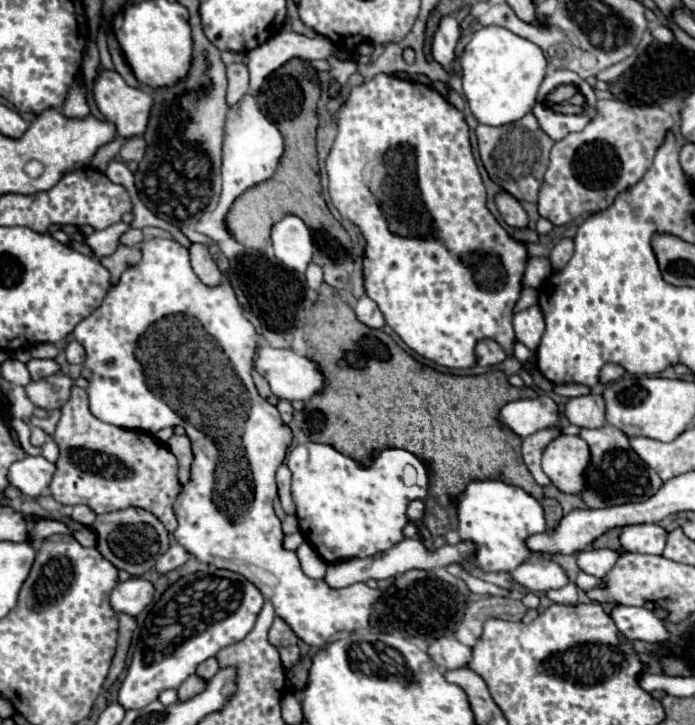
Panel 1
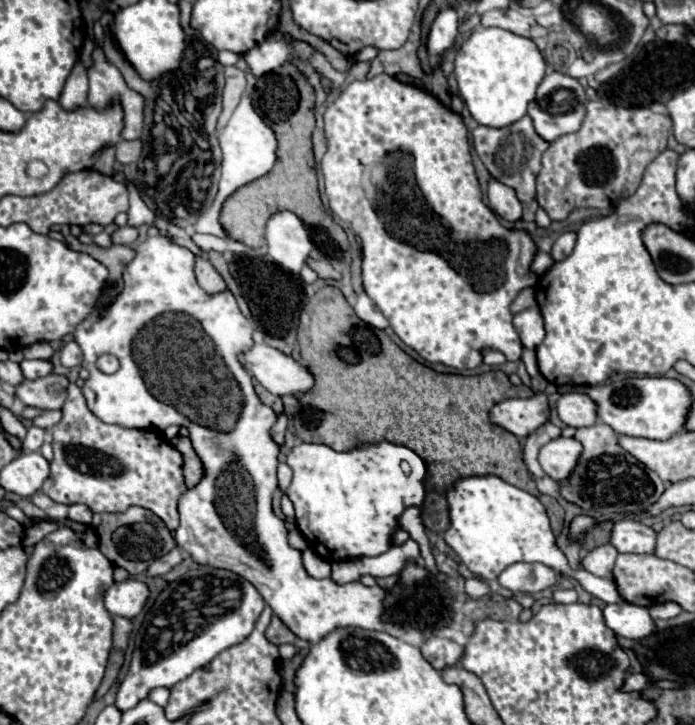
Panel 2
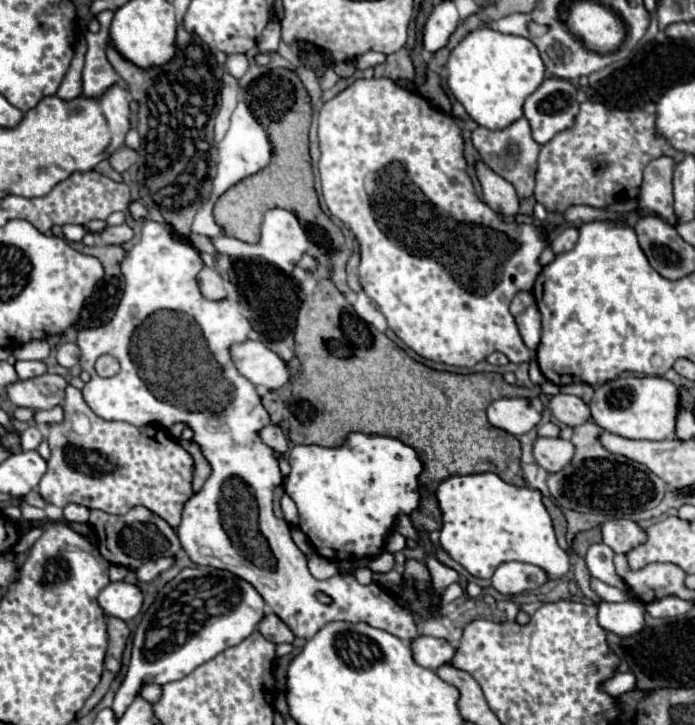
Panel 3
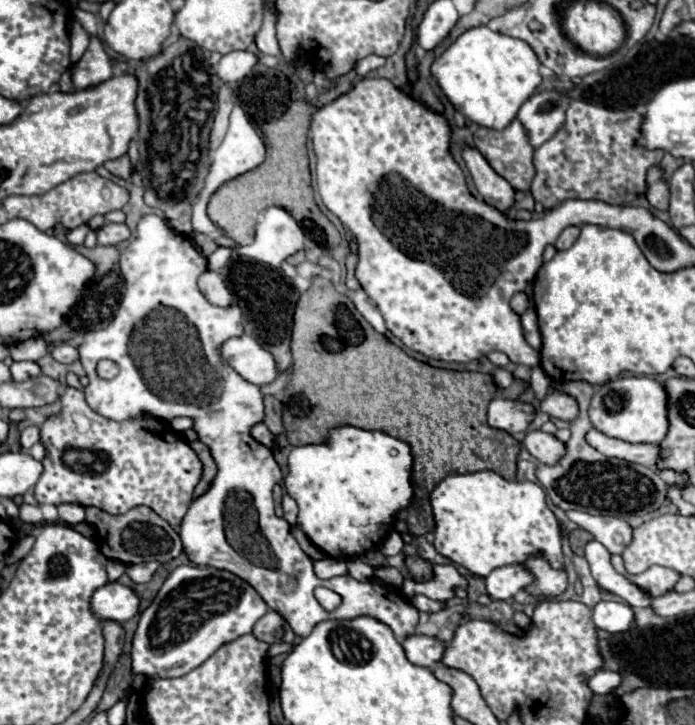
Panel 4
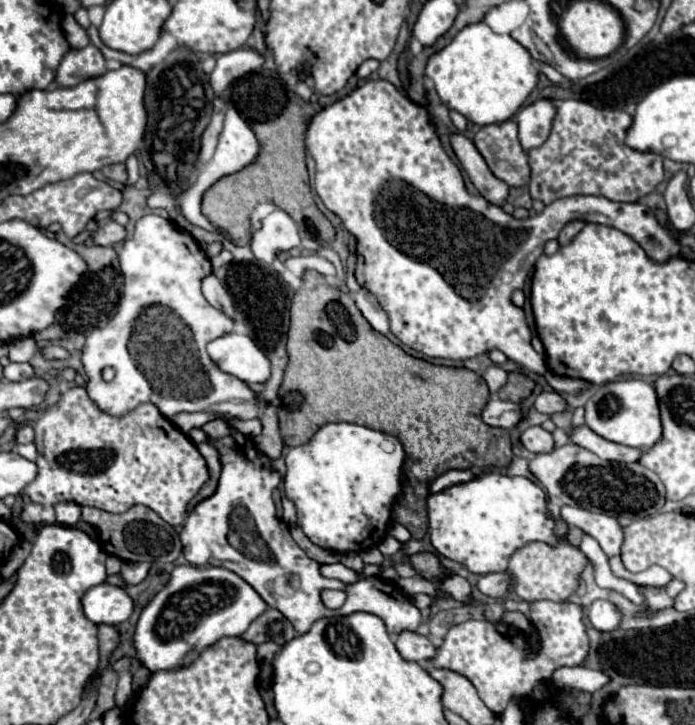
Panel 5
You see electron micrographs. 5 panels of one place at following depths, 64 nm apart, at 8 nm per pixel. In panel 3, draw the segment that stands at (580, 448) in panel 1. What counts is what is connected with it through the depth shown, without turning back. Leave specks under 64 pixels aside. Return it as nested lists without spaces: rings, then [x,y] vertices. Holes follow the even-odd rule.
[[[538,436],[532,444],[532,454],[536,456],[536,462],[544,470],[558,472],[574,456],[574,444],[562,438],[540,438]]]

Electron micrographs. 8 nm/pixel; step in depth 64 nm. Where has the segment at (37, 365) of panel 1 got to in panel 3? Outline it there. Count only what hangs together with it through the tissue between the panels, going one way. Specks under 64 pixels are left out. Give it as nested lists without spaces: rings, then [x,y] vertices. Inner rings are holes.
[[[16,362],[14,370],[18,374],[18,380],[28,380],[28,378],[36,378],[40,374],[46,372],[44,362]]]

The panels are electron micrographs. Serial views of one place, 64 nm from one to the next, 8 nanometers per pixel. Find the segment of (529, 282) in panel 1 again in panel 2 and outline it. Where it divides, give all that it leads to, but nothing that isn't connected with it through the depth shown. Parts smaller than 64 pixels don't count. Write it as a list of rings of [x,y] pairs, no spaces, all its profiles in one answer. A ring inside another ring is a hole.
[[[538,252],[538,256],[534,258],[534,264],[532,264],[532,270],[534,270],[538,276],[542,276],[552,264],[554,264],[554,260],[552,260],[550,254],[546,254],[546,252]]]

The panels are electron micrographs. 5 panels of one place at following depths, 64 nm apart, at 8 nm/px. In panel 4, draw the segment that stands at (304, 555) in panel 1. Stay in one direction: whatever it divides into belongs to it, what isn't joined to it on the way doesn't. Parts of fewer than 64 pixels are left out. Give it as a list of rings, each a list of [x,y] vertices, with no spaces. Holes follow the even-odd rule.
[[[336,558],[316,560],[314,570],[316,570],[318,578],[334,578],[334,576],[346,576],[348,574],[348,568],[346,568],[344,560],[336,560]]]

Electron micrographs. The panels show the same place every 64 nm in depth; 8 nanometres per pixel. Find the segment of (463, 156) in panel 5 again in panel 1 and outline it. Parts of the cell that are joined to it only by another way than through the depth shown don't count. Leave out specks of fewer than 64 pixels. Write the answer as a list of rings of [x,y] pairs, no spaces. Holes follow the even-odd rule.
[[[500,190],[494,196],[494,200],[496,200],[496,206],[498,206],[500,216],[504,218],[504,222],[508,226],[514,226],[514,228],[528,226],[528,214],[524,212],[524,208],[520,206],[520,202],[512,194],[508,194],[506,190]]]

